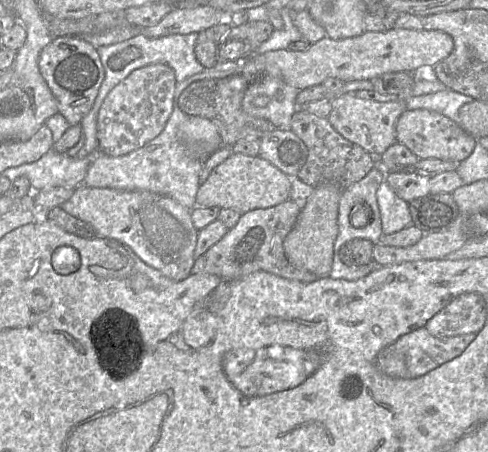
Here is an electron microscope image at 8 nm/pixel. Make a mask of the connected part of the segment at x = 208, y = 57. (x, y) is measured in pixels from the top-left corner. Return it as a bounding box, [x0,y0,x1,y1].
[195,21,231,69]

